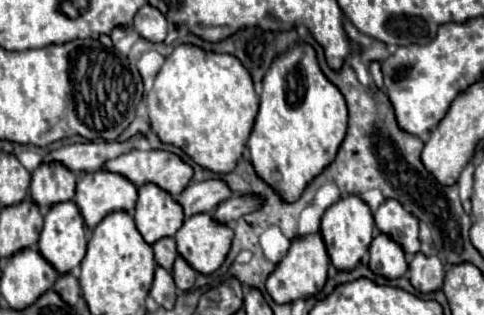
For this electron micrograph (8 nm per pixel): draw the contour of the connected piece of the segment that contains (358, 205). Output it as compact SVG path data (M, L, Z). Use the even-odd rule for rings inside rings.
M343 195L339 197L321 217L321 233L331 257L331 263L339 271L351 271L367 253L367 247L373 239L373 213L369 205L359 195Z

